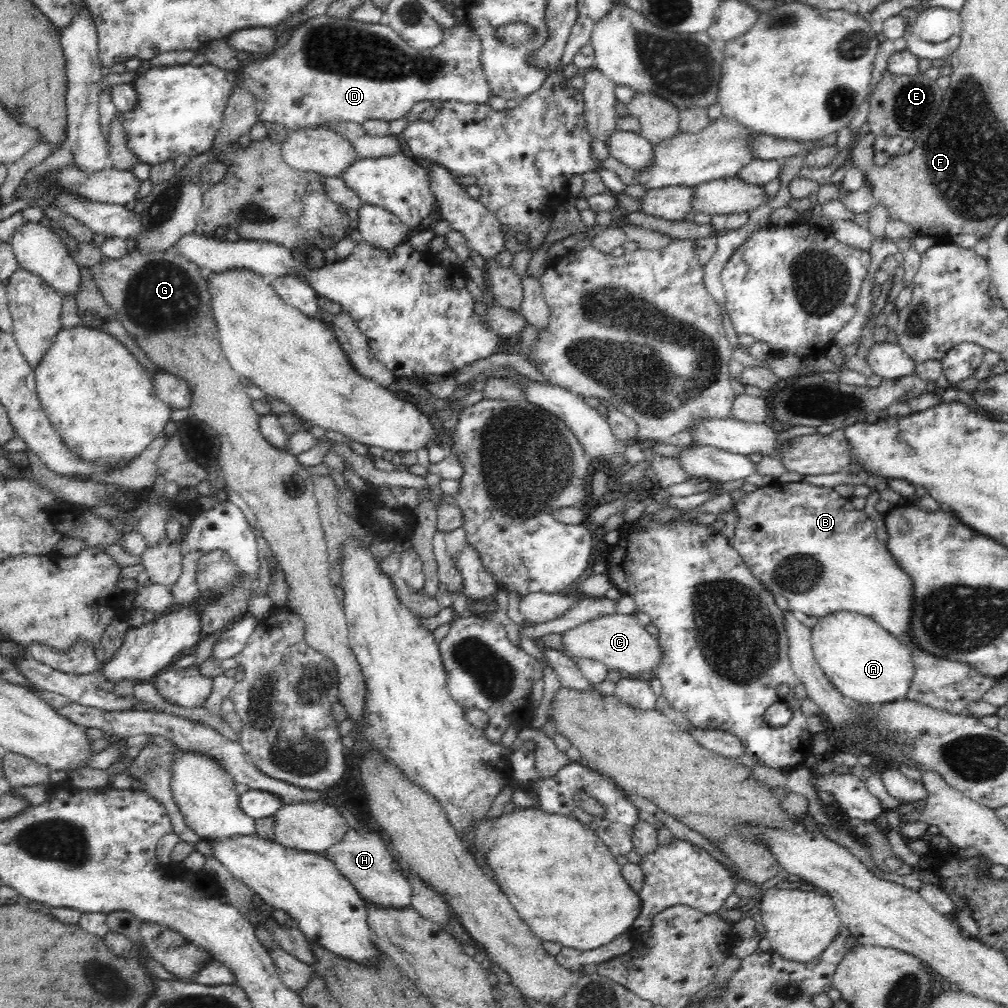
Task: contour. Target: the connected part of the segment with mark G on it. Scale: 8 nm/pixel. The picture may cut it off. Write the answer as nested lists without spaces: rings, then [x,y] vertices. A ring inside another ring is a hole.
[[[172,247],[164,252],[144,252],[134,249],[126,256],[117,259],[103,256],[100,262],[89,267],[89,271],[98,290],[102,291],[111,312],[114,312],[114,317],[118,317],[148,358],[158,365],[160,370],[178,376],[190,385],[192,391],[190,414],[209,424],[217,432],[222,446],[218,462],[224,471],[226,486],[231,492],[237,492],[256,515],[257,526],[262,530],[266,544],[286,575],[286,585],[290,592],[285,607],[302,617],[306,645],[324,653],[334,663],[339,676],[337,700],[344,705],[348,718],[352,719],[352,731],[356,730],[356,724],[362,723],[365,716],[366,681],[362,674],[362,667],[349,644],[345,613],[338,598],[335,598],[334,588],[331,585],[330,560],[324,541],[324,530],[318,516],[318,502],[314,497],[312,477],[308,475],[306,467],[300,466],[298,459],[292,453],[274,448],[263,437],[259,429],[259,414],[252,408],[253,400],[246,394],[246,387],[240,382],[240,376],[222,352],[216,321],[210,310],[211,296],[206,272],[195,262],[177,254]]]

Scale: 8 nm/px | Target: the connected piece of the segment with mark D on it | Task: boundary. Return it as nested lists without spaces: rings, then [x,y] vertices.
[[[324,14],[298,25],[287,44],[282,40],[272,54],[245,66],[242,75],[244,86],[256,101],[261,123],[282,124],[290,131],[326,127],[331,121],[360,125],[366,120],[390,123],[408,115],[412,107],[422,101],[488,104],[494,95],[483,73],[480,53],[480,35],[463,22],[443,28],[442,40],[437,47],[416,50],[402,40],[390,25],[332,18]]]

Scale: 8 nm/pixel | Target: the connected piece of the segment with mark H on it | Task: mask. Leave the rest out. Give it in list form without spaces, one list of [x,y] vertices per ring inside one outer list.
[[[348,826],[346,834],[326,852],[329,854],[328,858],[338,867],[338,871],[354,885],[364,902],[368,901],[380,907],[408,908],[411,906],[412,885],[406,876],[395,870],[388,846],[388,839],[381,831],[366,832]]]

